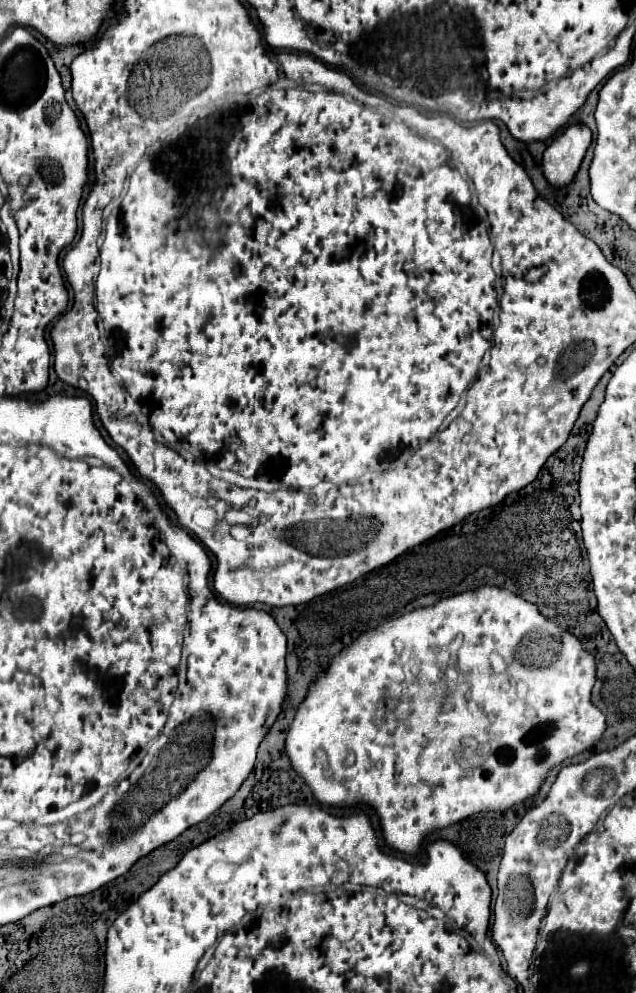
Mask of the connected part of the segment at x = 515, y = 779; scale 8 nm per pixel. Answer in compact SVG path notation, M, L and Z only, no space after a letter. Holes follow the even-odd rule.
M485 585L485 587L477 587L475 591L441 597L435 605L419 607L405 615L389 619L379 627L363 631L351 645L343 647L331 659L329 667L321 671L315 681L309 683L307 695L299 705L295 719L289 727L285 739L285 753L295 773L309 785L313 797L321 805L329 805L329 807L355 807L359 803L371 805L379 817L385 843L399 853L419 855L423 849L423 841L433 831L451 827L475 813L507 811L517 803L523 803L541 789L547 773L555 765L583 753L585 749L591 749L607 729L605 715L601 713L601 709L597 709L591 703L591 689L595 681L597 681L595 655L581 645L579 637L555 625L551 619L539 613L537 605L525 601L523 597L517 597L515 593L509 593L509 589L497 589L493 585ZM533 633L541 633L541 637L549 637L549 641L557 641L557 661L549 661L549 665L535 665L533 659L519 649L523 639L533 637Z

